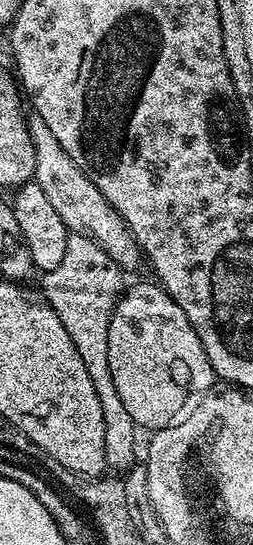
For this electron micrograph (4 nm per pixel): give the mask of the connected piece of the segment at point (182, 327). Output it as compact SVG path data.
M150 281L137 283L128 291L129 288L118 298L107 329L107 365L111 369L111 378L115 380L115 390L119 392L127 413L131 413L133 424L141 429L146 427L149 433L162 431L182 418L183 412L194 400L214 390L213 366L195 329L191 329L191 321L187 321L187 313L175 305L164 287Z

